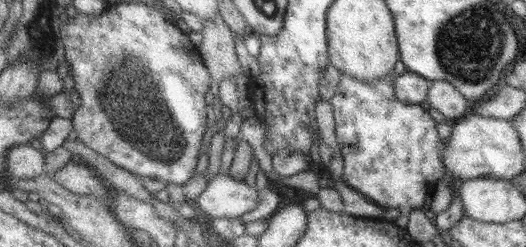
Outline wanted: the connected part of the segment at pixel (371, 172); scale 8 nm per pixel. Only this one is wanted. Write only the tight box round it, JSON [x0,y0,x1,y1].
[328,72,445,229]

